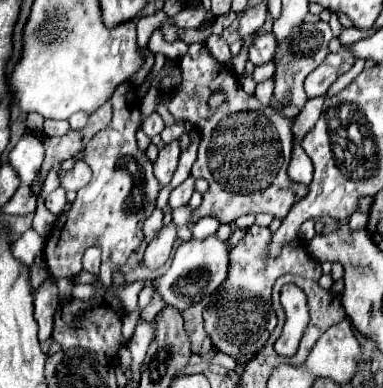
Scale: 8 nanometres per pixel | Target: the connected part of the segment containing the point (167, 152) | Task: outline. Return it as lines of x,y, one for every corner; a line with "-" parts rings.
179,139
171,141
169,145
165,145
161,151
159,151
159,157
155,161
155,177
161,181
161,185
167,185
179,165
179,155
181,155
181,149
179,149

